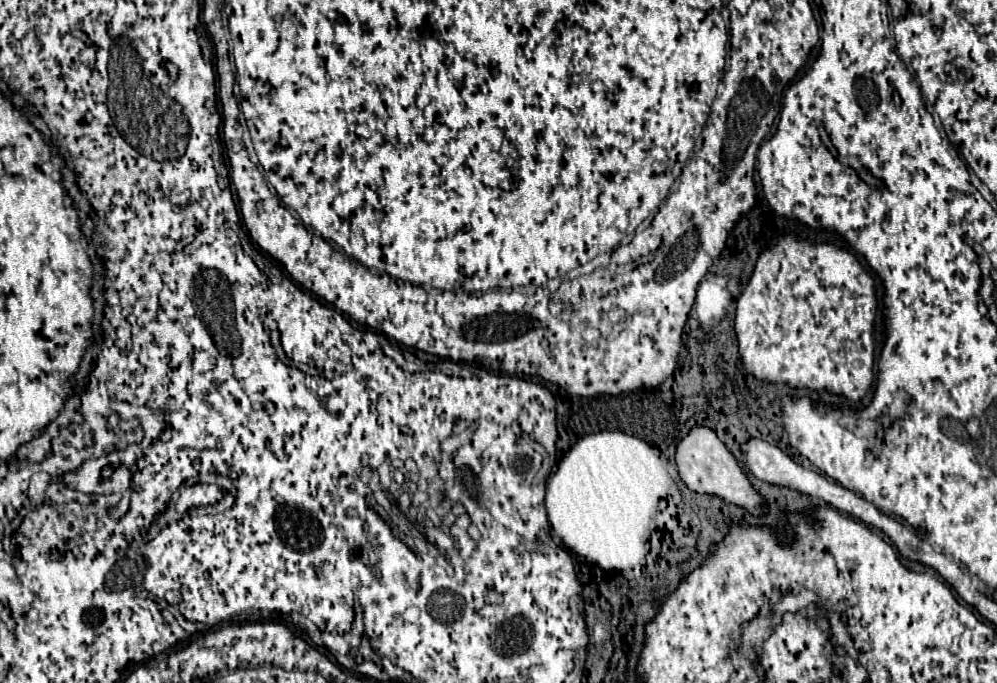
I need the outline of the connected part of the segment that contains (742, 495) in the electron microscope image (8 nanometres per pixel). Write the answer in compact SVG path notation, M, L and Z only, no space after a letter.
M693 427L687 437L683 437L677 445L677 453L675 453L675 463L679 467L679 477L681 481L695 493L715 493L717 497L741 505L747 511L761 515L763 509L763 499L755 493L755 489L751 487L749 479L745 477L745 473L741 471L737 459L729 453L729 449L725 447L725 443L715 435L715 431L711 427Z

